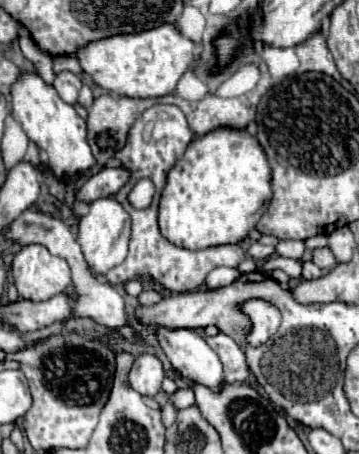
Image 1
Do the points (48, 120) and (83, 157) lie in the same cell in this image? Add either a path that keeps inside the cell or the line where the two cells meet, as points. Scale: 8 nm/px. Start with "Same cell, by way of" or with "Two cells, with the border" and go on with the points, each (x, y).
Same cell, by way of (63, 138)

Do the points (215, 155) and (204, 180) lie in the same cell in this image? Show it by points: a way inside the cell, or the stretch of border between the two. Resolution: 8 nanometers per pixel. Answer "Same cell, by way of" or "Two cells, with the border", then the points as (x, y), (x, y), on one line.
Same cell, by way of (212, 167)

